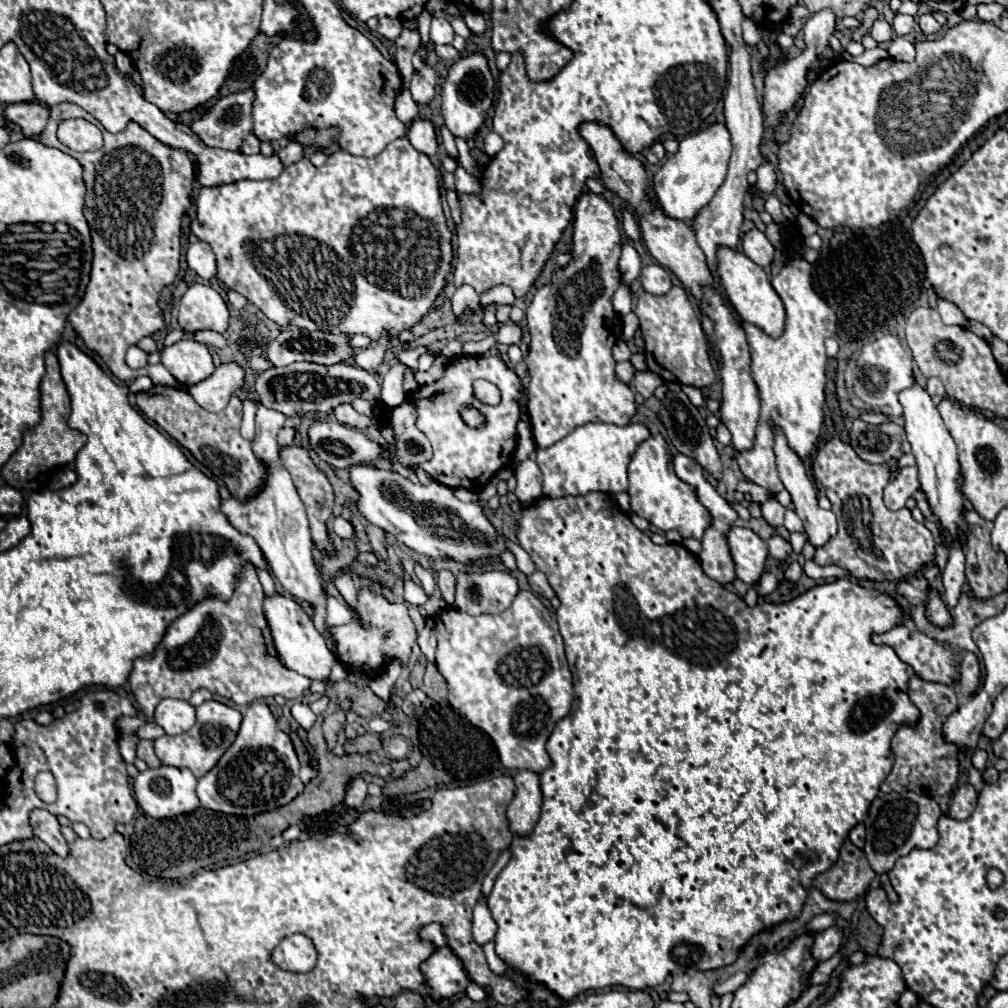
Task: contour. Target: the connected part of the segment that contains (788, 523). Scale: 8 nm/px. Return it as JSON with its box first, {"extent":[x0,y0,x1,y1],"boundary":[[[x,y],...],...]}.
{"extent":[783,510,805,534],"boundary":[[[787,510],[787,514],[785,514],[785,524],[783,524],[789,532],[801,532],[801,534],[805,534],[805,528],[803,528],[803,522],[801,522],[801,518],[793,512],[793,510]]]}

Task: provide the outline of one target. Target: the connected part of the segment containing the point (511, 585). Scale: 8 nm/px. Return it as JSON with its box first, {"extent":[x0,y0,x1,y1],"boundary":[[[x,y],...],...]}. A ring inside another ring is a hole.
{"extent":[453,572,517,616],"boundary":[[[461,572],[457,576],[457,600],[453,606],[473,616],[499,614],[511,606],[517,592],[517,580],[509,572]]]}

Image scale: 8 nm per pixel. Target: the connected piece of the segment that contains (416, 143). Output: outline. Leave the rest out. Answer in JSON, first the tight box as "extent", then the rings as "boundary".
{"extent":[407,120,437,156],"boundary":[[[415,120],[409,128],[409,134],[407,134],[411,146],[421,152],[421,154],[427,154],[427,156],[433,156],[437,152],[437,138],[435,138],[435,128],[429,120]]]}

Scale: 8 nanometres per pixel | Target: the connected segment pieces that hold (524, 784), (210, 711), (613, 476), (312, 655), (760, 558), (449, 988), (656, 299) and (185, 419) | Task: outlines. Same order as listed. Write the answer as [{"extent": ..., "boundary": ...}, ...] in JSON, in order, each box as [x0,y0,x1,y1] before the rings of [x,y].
[{"extent":[505,770,541,836],"boundary":[[[519,770],[515,776],[515,798],[507,806],[505,818],[509,822],[509,830],[515,836],[529,836],[533,832],[533,826],[539,820],[541,814],[541,788],[539,788],[539,776],[529,770]]]},{"extent":[153,700,243,778],"boundary":[[[217,700],[203,702],[201,706],[195,708],[195,712],[197,712],[197,720],[191,730],[179,736],[161,736],[153,744],[155,744],[155,754],[161,760],[161,764],[175,766],[175,768],[189,768],[195,774],[195,778],[201,778],[217,764],[217,760],[233,744],[243,716],[239,710],[227,704],[221,704]]]},{"extent":[537,424,649,498],"boundary":[[[583,424],[557,444],[541,450],[537,448],[537,464],[543,472],[543,494],[549,498],[583,496],[599,490],[605,494],[619,494],[627,490],[627,464],[637,444],[649,438],[643,424],[615,426],[615,424]]]},{"extent":[263,594,335,680],"boundary":[[[275,594],[271,598],[265,598],[263,610],[265,610],[265,618],[269,622],[271,634],[273,634],[277,654],[281,656],[281,662],[287,668],[295,670],[297,674],[307,676],[311,680],[327,680],[329,672],[335,664],[335,656],[327,648],[323,636],[313,628],[313,622],[303,612],[303,608],[293,598],[285,598],[281,594]]]},{"extent":[727,528,767,584],"boundary":[[[729,528],[727,544],[735,562],[735,574],[745,584],[761,580],[767,558],[767,544],[749,528]]]},{"extent":[421,924,469,1000],"boundary":[[[429,924],[421,930],[421,936],[425,940],[431,940],[437,948],[435,954],[421,966],[423,974],[427,976],[427,986],[431,988],[431,996],[435,1000],[441,1000],[465,992],[469,978],[463,970],[461,960],[453,954],[451,948],[447,948],[447,940],[445,934],[441,932],[441,926]]]},{"extent":[635,286,715,388],"boundary":[[[673,286],[663,296],[643,292],[637,298],[635,314],[641,322],[641,334],[645,342],[645,360],[653,374],[667,382],[705,388],[715,382],[715,368],[707,354],[707,338],[701,330],[695,306],[683,286]]]},{"extent":[135,386,265,500],"boundary":[[[153,386],[147,392],[139,392],[135,396],[135,404],[147,418],[151,418],[157,426],[161,426],[171,438],[175,438],[181,446],[189,448],[189,452],[201,464],[209,466],[209,470],[215,476],[221,476],[233,496],[241,496],[241,500],[245,500],[245,496],[253,496],[253,492],[261,488],[265,480],[265,464],[261,464],[261,460],[257,460],[257,456],[253,454],[251,442],[239,434],[241,400],[237,396],[231,396],[225,410],[213,414],[201,408],[183,390]]]}]

